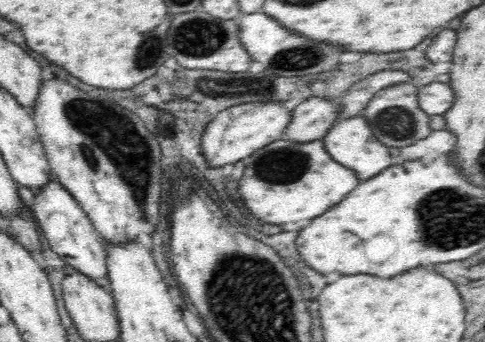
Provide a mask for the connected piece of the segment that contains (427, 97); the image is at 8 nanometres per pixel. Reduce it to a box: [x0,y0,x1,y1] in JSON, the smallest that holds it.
[419,82,456,115]

